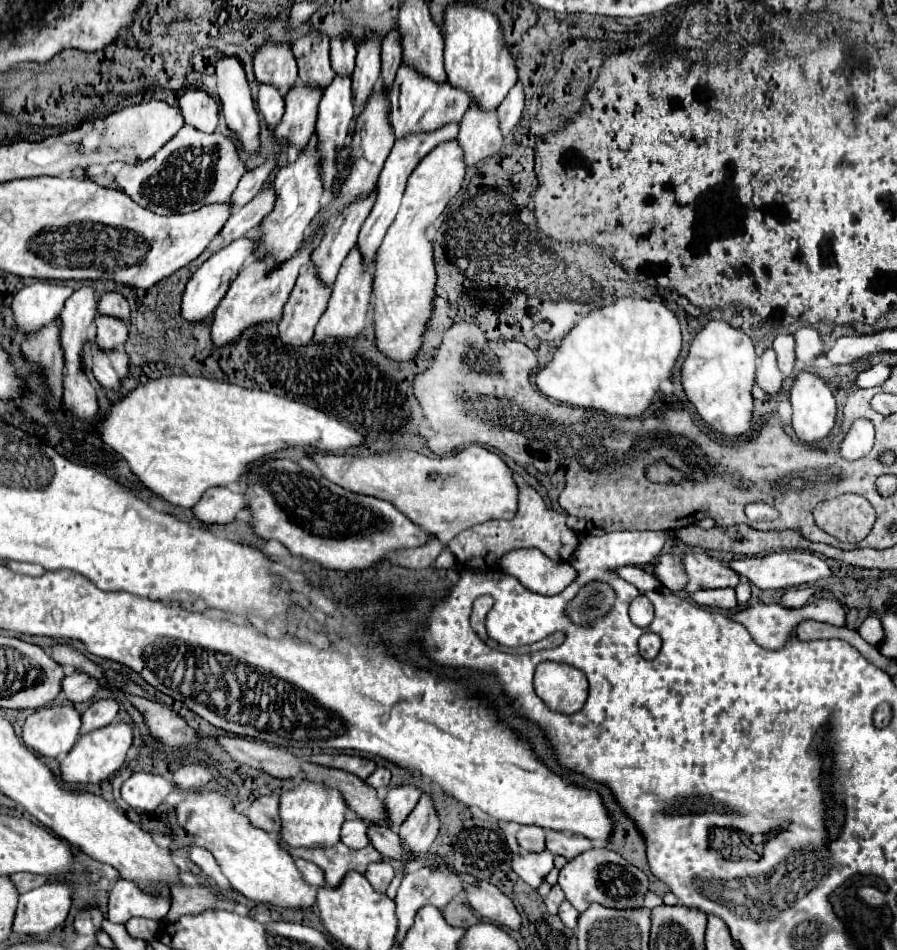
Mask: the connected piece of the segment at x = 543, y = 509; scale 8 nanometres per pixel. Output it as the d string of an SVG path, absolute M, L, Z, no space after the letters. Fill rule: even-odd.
M520 483L520 503L518 503L518 513L514 519L486 521L482 525L474 525L462 531L460 535L456 535L448 547L462 565L494 571L498 559L512 549L536 547L552 561L568 561L576 545L578 545L578 539L576 539L576 533L566 527L566 515L546 507L542 497L532 487L528 487L526 483Z

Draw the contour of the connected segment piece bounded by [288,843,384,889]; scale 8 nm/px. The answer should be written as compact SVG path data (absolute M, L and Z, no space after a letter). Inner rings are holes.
M342 843L334 845L334 849L288 849L288 851L294 857L314 861L318 867L322 867L326 873L326 883L332 889L336 889L348 873L356 871L364 875L370 863L384 861L384 857L372 845L360 851L350 849Z

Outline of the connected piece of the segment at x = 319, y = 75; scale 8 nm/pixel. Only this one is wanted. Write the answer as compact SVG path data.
M308 33L292 45L292 53L298 61L300 83L308 87L326 89L334 79L330 69L330 39L322 33Z

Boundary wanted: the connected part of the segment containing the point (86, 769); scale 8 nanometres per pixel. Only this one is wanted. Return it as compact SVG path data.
M114 723L108 725L106 729L96 729L94 733L80 737L74 749L60 761L60 773L64 785L68 785L70 789L78 789L82 785L96 785L106 781L112 773L116 773L124 765L124 757L130 745L132 745L132 729L126 723Z

